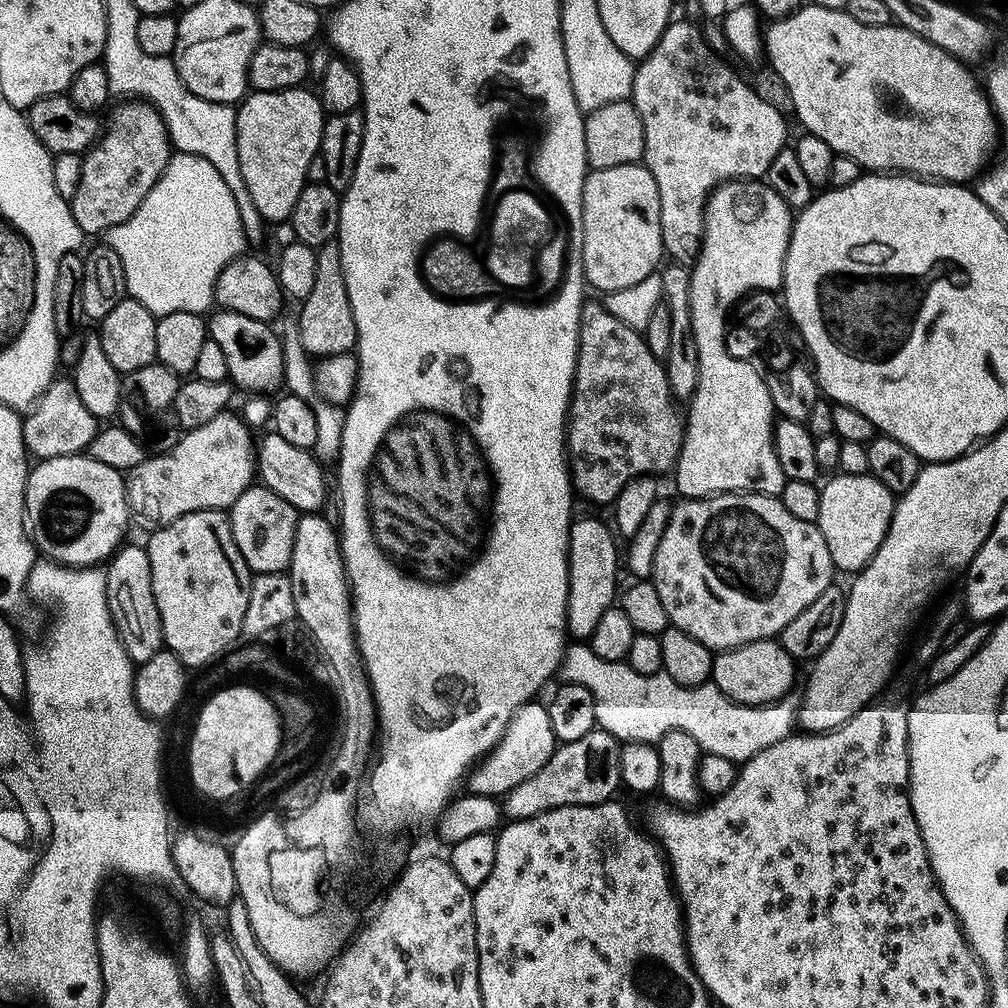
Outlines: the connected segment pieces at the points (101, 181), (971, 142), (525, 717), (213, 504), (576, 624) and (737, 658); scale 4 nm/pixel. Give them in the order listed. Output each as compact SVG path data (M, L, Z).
M128 98L118 104L120 105L113 110L112 117L106 120L100 139L83 153L81 181L78 182L77 193L70 201L74 222L80 227L81 233L87 235L89 232L90 235L99 237L112 227L127 222L142 205L146 194L150 194L150 190L162 178L168 161L174 155L167 127L155 105L137 98Z
M815 2L809 3L809 8L801 6L788 16L773 19L771 23L769 28L767 25L762 36L762 48L766 53L766 60L768 56L773 70L780 75L780 80L784 83L789 98L792 99L792 108L796 111L797 118L808 127L805 129L811 135L822 138L822 142L826 142L833 152L854 158L854 162L858 162L861 169L871 170L876 174L911 174L917 178L927 178L933 182L949 184L967 185L969 182L975 181L989 167L998 148L996 113L993 112L992 105L988 103L988 97L983 87L964 69L967 67L957 57L934 46L926 38L901 28L895 22L886 26L862 26L862 22L854 22L854 18L850 18L847 10L823 8Z
M529 702L523 704L520 709L510 718L506 730L495 748L468 773L466 788L471 794L494 796L502 798L514 786L526 782L526 778L538 774L546 762L550 762L550 754L558 746L554 726L550 726L550 714L543 703Z
M225 410L206 426L189 428L183 433L184 436L169 452L161 456L149 455L138 466L134 466L126 480L128 490L128 511L133 525L147 530L155 530L174 522L174 518L182 518L182 514L190 514L198 510L221 510L231 509L232 503L240 497L247 488L253 487L254 477L257 475L256 454L254 447L253 429L232 410Z
M596 518L575 519L569 525L568 532L568 590L567 590L567 631L578 640L589 639L602 614L613 605L618 587L616 576L618 564L620 568L620 550L616 548L615 533Z
M775 639L755 640L741 648L721 651L712 662L711 683L737 704L771 704L787 697L796 680L797 661Z

